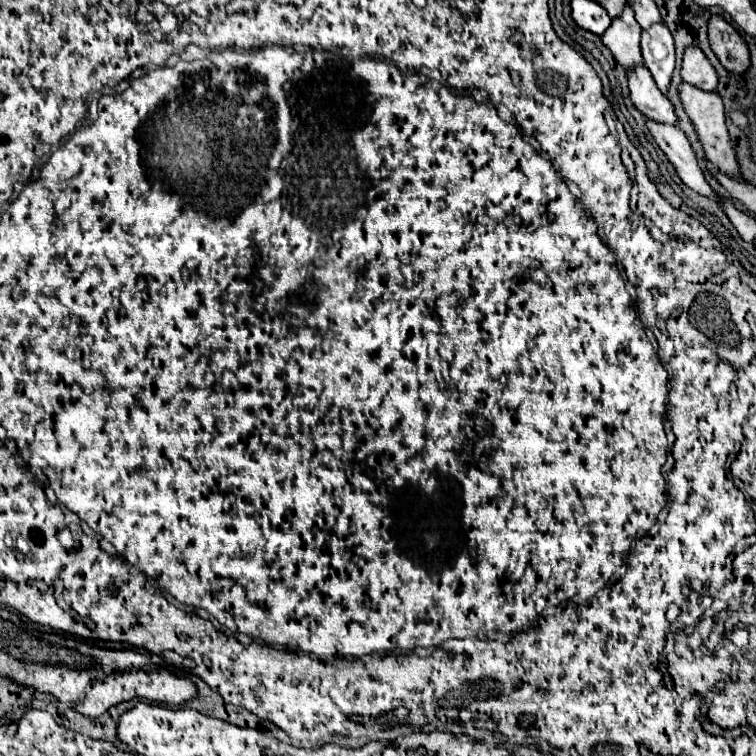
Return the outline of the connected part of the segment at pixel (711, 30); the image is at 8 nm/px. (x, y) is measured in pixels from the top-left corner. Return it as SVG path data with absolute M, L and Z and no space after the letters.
M712 17L708 21L708 39L712 51L730 73L744 75L748 71L750 67L748 45L730 23L726 23L722 17Z

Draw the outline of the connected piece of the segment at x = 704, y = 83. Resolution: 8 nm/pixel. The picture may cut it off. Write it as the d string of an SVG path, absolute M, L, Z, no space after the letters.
M688 47L682 63L682 79L704 91L718 89L718 73L698 47Z

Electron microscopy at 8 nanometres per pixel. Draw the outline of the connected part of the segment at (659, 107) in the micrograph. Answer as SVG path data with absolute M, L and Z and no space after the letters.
M636 67L628 71L628 81L630 81L630 97L640 113L644 113L648 119L656 123L678 125L678 115L674 111L674 105L656 87L656 81L652 79L646 67Z

